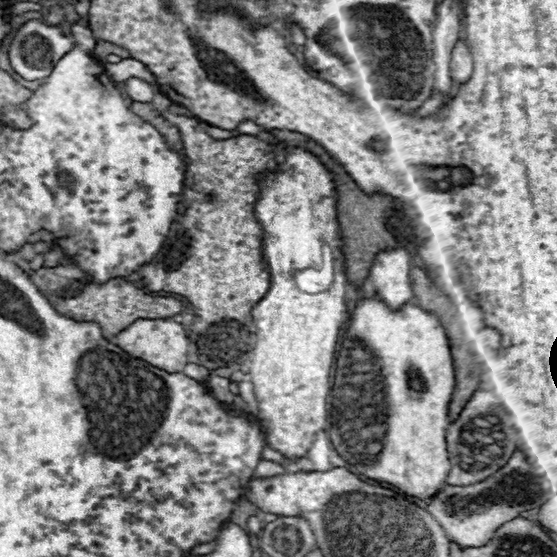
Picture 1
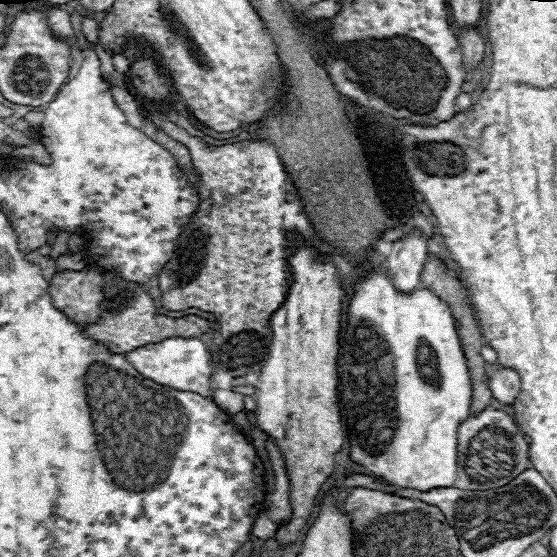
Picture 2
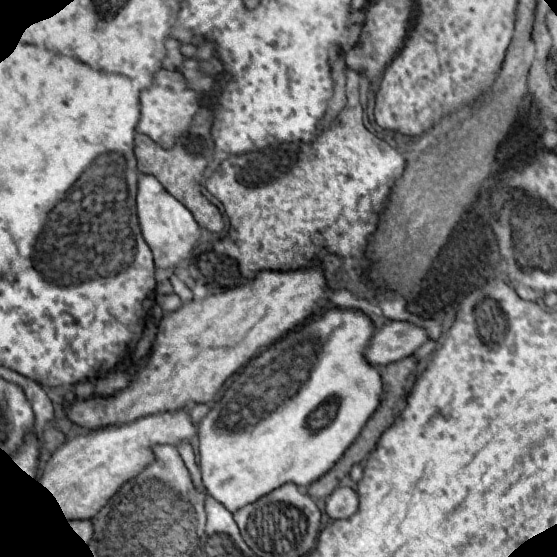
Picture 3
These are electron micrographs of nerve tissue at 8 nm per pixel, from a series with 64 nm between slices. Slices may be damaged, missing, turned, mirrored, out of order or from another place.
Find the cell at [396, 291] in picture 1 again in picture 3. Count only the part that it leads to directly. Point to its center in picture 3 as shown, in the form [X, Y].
[394, 341]

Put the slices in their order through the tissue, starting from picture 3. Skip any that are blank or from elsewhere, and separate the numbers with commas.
3, 2, 1

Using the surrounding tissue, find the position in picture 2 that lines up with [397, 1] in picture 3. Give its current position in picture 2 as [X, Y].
[135, 45]

